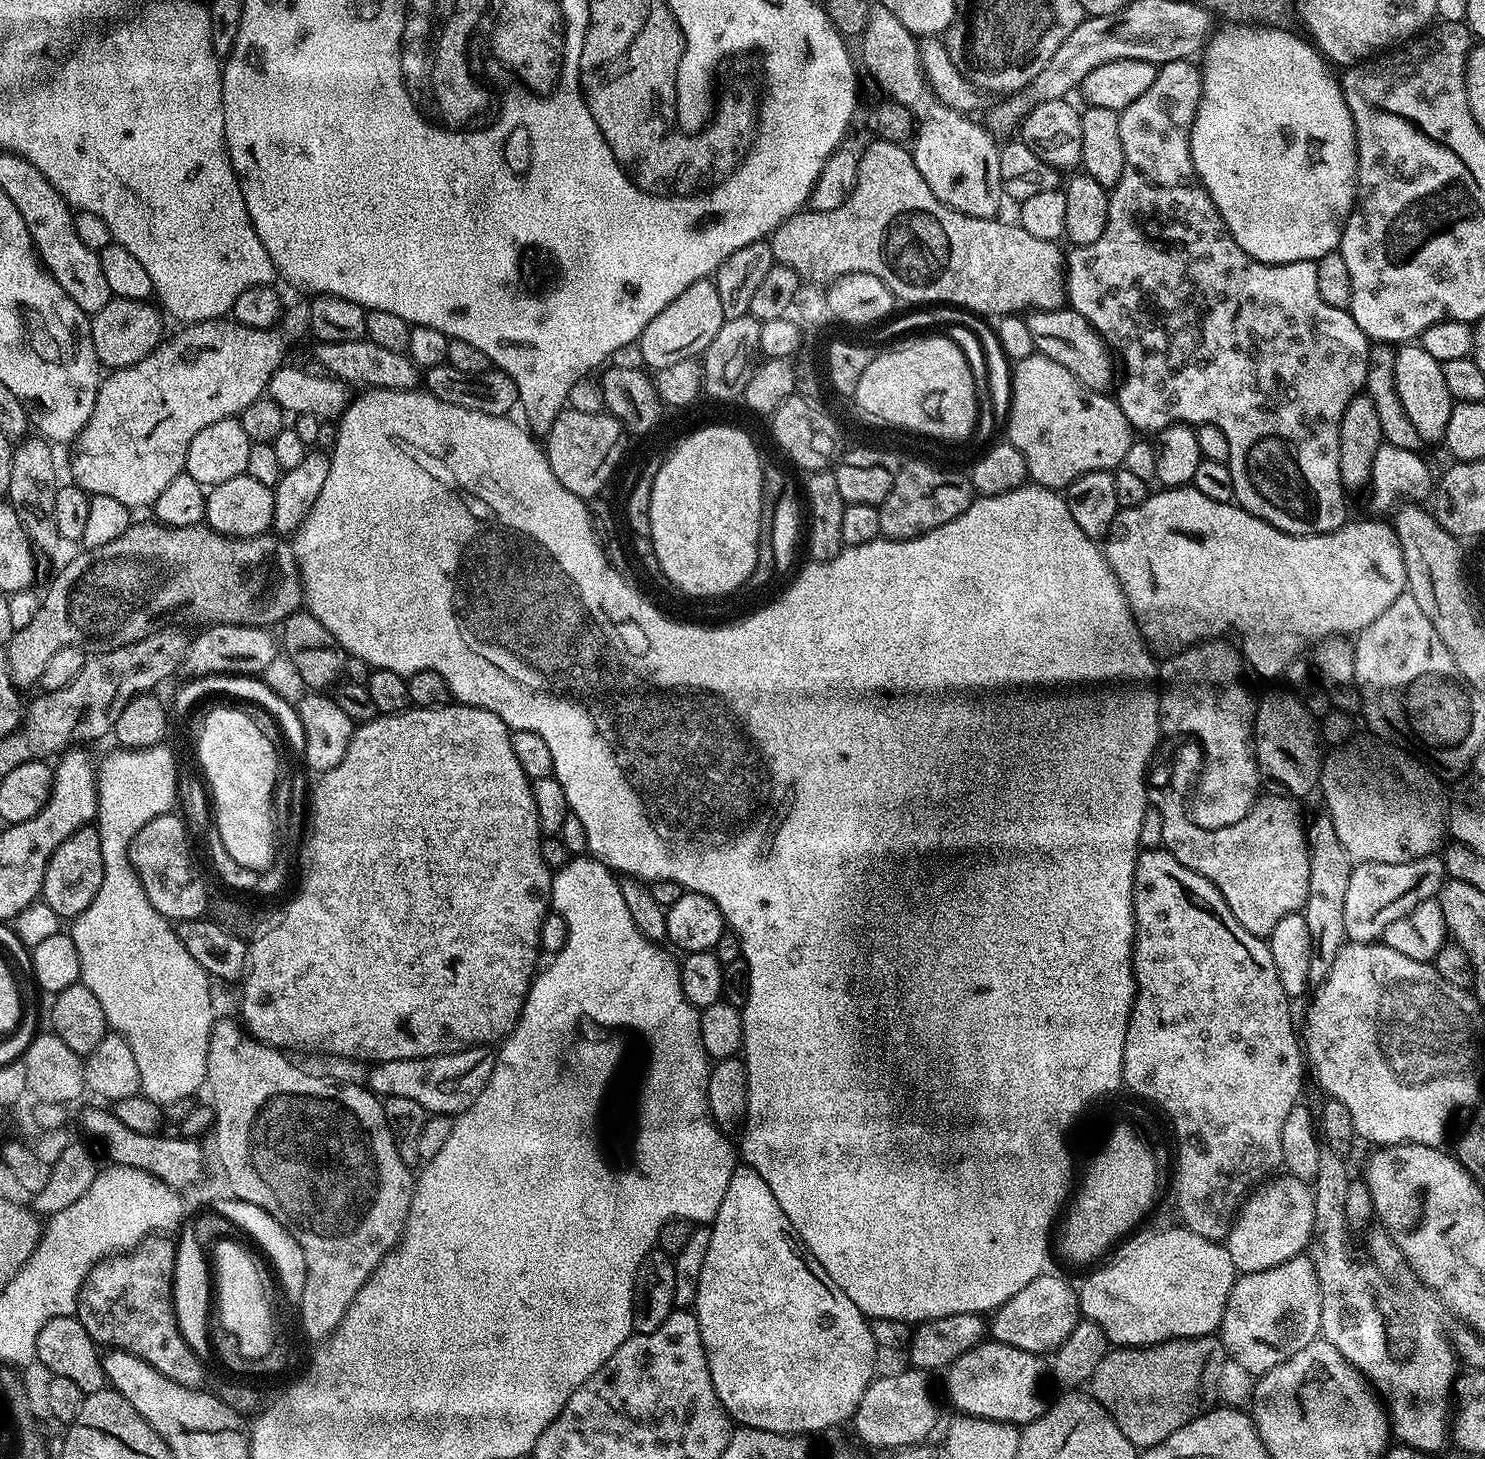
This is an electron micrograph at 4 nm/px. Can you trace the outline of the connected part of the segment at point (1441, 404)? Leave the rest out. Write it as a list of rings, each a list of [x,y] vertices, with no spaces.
[[[1416,342],[1405,343],[1397,352],[1400,353],[1394,356],[1392,369],[1402,410],[1406,410],[1410,422],[1414,422],[1414,430],[1422,434],[1425,442],[1443,441],[1454,401],[1450,390],[1446,390],[1446,378],[1442,378],[1442,364]]]

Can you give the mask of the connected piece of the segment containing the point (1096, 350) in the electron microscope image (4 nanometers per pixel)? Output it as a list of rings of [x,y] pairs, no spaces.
[[[1071,306],[1037,308],[1029,311],[1027,315],[1024,316],[1024,321],[1026,322],[1026,326],[1030,326],[1030,335],[1034,338],[1034,346],[1039,355],[1058,362],[1058,366],[1066,366],[1066,370],[1070,370],[1070,374],[1074,374],[1074,378],[1078,378],[1078,382],[1082,382],[1086,387],[1092,388],[1096,392],[1104,392],[1108,390],[1108,387],[1110,387],[1109,389],[1113,387],[1113,353],[1109,351],[1104,341],[1097,336],[1096,331],[1090,326],[1090,322],[1082,314],[1075,312]]]

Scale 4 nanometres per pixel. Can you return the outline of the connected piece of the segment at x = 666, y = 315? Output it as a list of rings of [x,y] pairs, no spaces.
[[[711,279],[699,280],[694,282],[694,286],[686,286],[686,290],[682,290],[682,294],[678,294],[678,298],[674,298],[674,302],[670,302],[670,306],[666,306],[666,310],[661,310],[652,319],[650,326],[646,326],[646,330],[642,330],[638,343],[642,350],[645,365],[649,369],[655,370],[674,366],[674,362],[696,360],[708,349],[710,342],[714,342],[714,337],[717,336],[718,330],[722,330],[724,322],[722,301],[718,299],[718,290]]]

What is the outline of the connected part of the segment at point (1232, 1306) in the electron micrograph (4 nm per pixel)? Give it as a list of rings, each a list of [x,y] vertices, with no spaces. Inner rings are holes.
[[[1301,1254],[1270,1270],[1237,1275],[1236,1285],[1232,1288],[1226,1306],[1226,1314],[1218,1329],[1218,1337],[1230,1359],[1238,1366],[1244,1367],[1253,1377],[1259,1378],[1289,1360],[1294,1354],[1298,1354],[1306,1346],[1310,1346],[1310,1342],[1320,1336],[1321,1314],[1318,1274],[1314,1270],[1311,1255]]]

